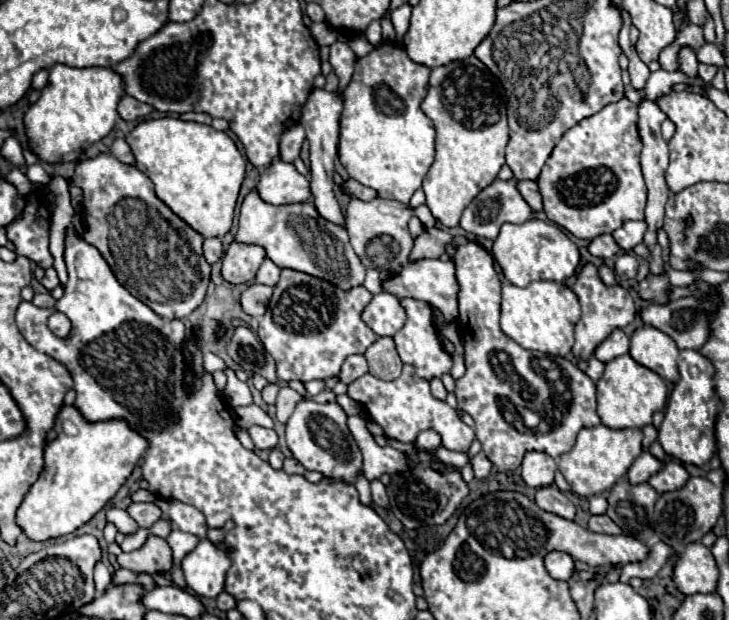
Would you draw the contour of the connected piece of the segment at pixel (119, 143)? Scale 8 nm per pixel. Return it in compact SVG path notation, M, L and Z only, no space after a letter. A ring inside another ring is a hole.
M114 139L114 143L110 145L110 153L122 163L130 163L130 165L134 163L134 155L132 155L132 151L124 139Z

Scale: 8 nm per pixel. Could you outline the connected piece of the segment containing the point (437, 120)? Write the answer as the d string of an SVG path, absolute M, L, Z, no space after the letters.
M472 55L432 71L422 111L434 121L436 129L436 157L422 183L426 205L442 225L458 227L466 205L494 183L504 165L504 147L508 143L506 105L498 93L496 77Z

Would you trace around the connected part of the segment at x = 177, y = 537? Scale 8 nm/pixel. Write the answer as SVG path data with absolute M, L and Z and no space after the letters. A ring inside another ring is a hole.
M172 529L172 533L168 535L168 545L174 553L174 565L180 565L182 557L186 557L196 545L198 545L198 537L196 535L190 535L190 533L184 533L180 529Z

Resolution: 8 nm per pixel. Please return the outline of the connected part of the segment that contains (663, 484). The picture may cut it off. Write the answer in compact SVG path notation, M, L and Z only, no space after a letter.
M666 461L666 465L654 475L650 477L650 485L658 491L658 493L666 493L666 491L674 491L680 489L684 483L688 481L688 473L684 469L684 465L680 461Z

